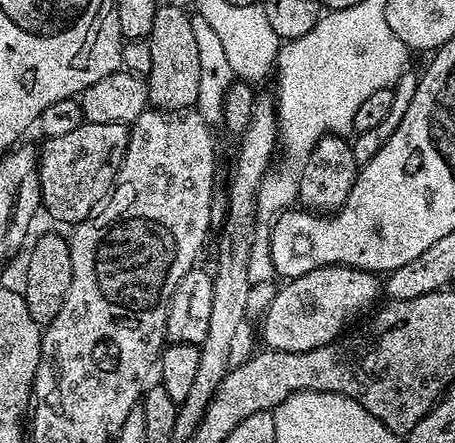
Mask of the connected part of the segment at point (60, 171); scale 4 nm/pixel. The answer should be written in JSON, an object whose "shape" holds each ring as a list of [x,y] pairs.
{"shape":[[[83,122],[81,128],[65,136],[46,139],[42,143],[43,150],[41,146],[37,154],[41,206],[45,214],[47,210],[48,216],[59,222],[78,224],[96,213],[97,207],[110,195],[115,185],[130,135],[130,129],[125,124]]]}

